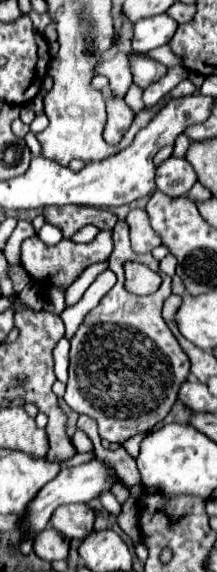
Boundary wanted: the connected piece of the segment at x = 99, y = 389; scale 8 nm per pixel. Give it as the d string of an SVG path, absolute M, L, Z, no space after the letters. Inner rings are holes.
M119 220L113 228L115 250L109 256L109 268L117 274L117 284L105 294L101 304L93 308L71 338L71 364L69 364L69 382L63 400L79 414L87 414L97 420L99 436L107 442L125 442L141 430L151 430L159 420L163 420L171 406L177 402L179 388L187 380L191 372L191 364L183 348L179 346L177 338L169 330L165 318L161 316L163 302L171 294L171 278L159 270L159 262L151 254L135 254L129 244L129 228L125 220ZM139 262L149 266L153 272L161 276L161 286L155 294L149 296L135 296L125 290L125 264Z

